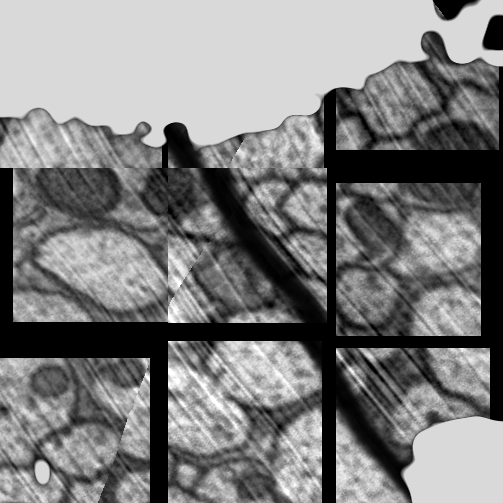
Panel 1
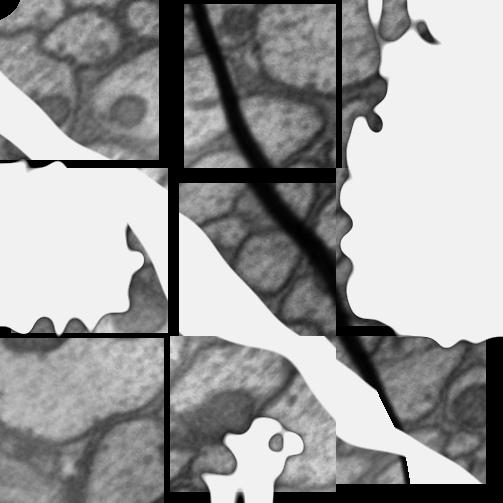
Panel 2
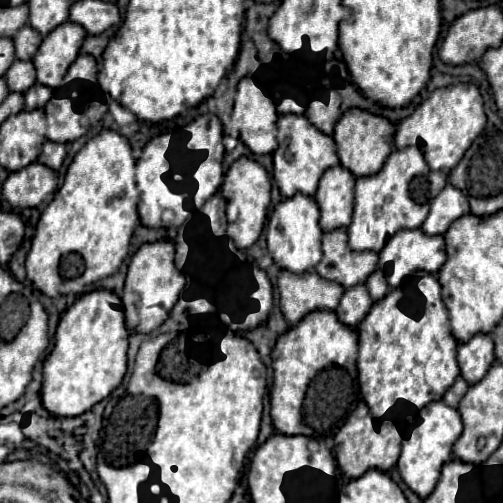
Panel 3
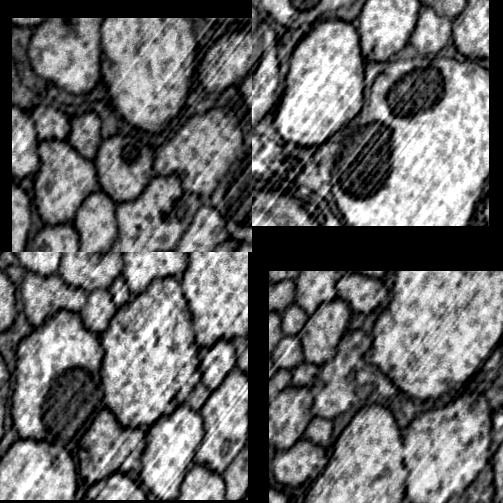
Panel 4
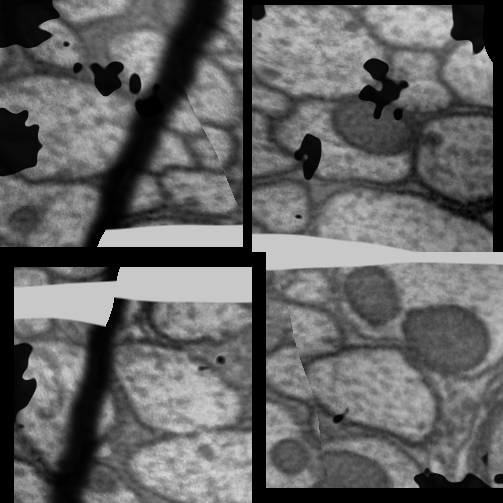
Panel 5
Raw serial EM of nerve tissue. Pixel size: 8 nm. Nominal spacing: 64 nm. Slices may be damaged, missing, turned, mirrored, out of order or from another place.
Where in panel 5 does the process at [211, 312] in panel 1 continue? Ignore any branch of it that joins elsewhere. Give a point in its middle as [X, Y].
[300, 331]

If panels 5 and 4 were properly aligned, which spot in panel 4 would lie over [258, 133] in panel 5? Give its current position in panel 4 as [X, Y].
[65, 300]

